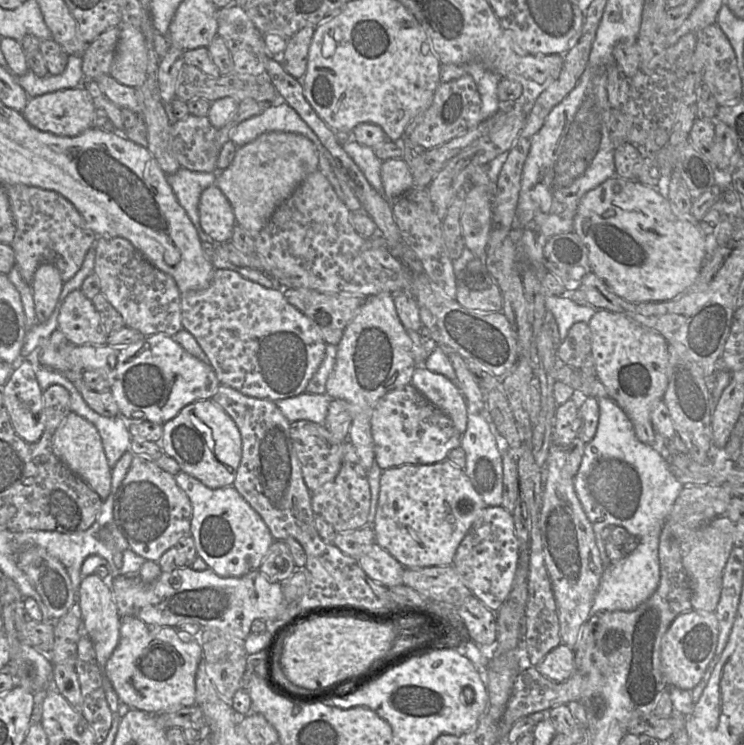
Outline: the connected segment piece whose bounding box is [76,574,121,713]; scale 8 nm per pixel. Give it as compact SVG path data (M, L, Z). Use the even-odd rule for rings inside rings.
M96 574L85 576L82 578L77 591L76 603L79 604L83 625L94 645L98 666L102 675L102 685L105 691L106 700L112 713L115 713L118 710L120 699L114 690L112 683L105 675L105 666L119 643L121 616L118 613L111 588L109 588Z

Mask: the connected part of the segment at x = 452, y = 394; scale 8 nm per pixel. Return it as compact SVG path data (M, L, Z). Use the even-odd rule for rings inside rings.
M418 365L411 384L434 406L446 413L463 434L467 428L467 402L457 384L445 376ZM418 367L418 368L417 368Z

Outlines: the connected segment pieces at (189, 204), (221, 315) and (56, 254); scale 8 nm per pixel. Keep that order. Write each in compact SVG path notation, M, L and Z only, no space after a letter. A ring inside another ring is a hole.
M182 167L177 172L167 175L167 182L195 226L202 242L213 241L200 225L199 200L206 188L215 185L216 175L217 173L194 172Z
M215 269L212 281L207 288L198 291L188 291L181 294L181 322L182 328L186 329L194 336L207 355L209 359L208 362L214 369L220 384L229 386L249 397L267 399L276 402L306 392L306 387L309 381L325 357L327 344L323 340L318 329L307 316L288 303L284 297L283 290L280 287L277 289L266 288L257 282L244 278L238 272L230 269Z
M16 184L6 186L16 231L11 242L15 266L27 283L32 282L37 267L42 263L54 264L64 282L80 269L86 253L98 238L75 206L62 195L39 187Z

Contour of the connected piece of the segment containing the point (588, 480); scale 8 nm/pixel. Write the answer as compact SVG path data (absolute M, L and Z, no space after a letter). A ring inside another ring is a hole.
M602 397L602 398L596 398L596 399L598 400L598 405L599 405L599 421L598 421L597 431L593 439L586 444L580 468L578 470L578 473L574 477L575 492L577 494L577 497L583 507L583 510L588 520L592 524L595 537L596 537L596 545L598 547L602 563L605 567L600 580L599 587L594 596L593 604L591 607L591 614L602 613L605 611L633 611L638 606L640 606L643 602L645 602L648 598L650 598L653 595L653 593L656 591L659 585L659 581L660 581L660 563L659 563L659 556L658 556L659 536L660 536L662 527L664 523L666 522L668 515L670 514L670 511L673 507L675 500L679 496L684 486L681 482L677 480L677 478L671 471L669 460L668 460L668 454L665 451L664 445L660 444L659 446L650 446L640 442L635 435L634 427L631 420L628 418L628 416L623 411L623 409L615 401L613 401L610 397ZM607 526L621 526L625 528L630 535L635 536L639 539L639 545L637 546L637 548L630 555L622 558L621 560L617 562L610 561L606 553L605 541L601 537L602 530Z

